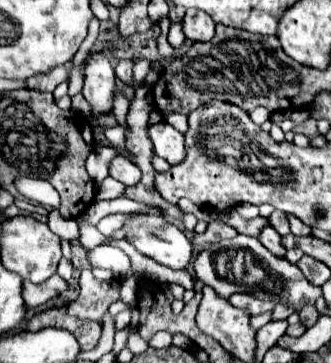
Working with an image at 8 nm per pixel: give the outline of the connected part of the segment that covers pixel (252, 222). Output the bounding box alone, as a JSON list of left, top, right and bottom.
[220,211,268,237]

